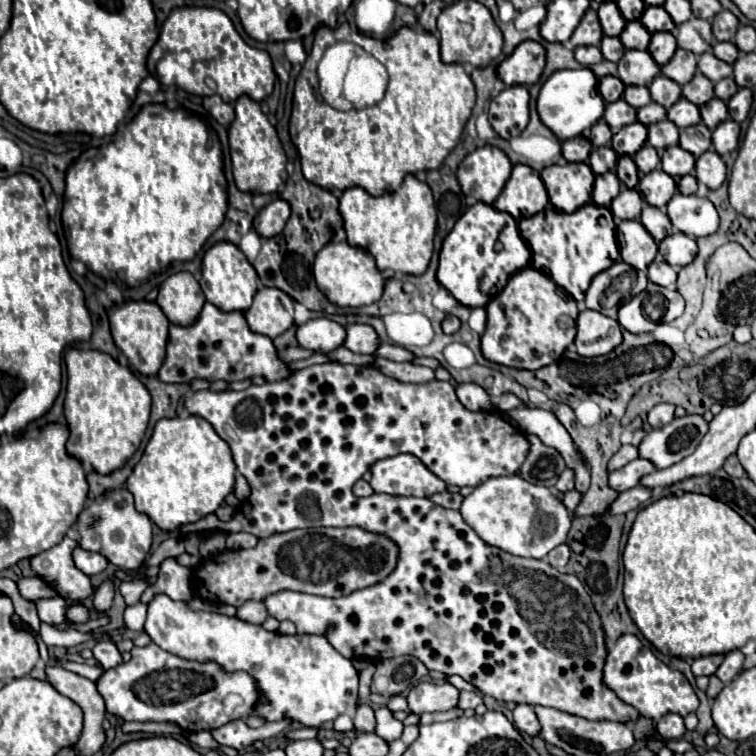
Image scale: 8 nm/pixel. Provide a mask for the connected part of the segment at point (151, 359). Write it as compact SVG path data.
M126 300L122 304L114 304L112 308L108 308L108 318L116 346L132 362L136 372L148 376L156 374L166 354L166 340L170 326L162 308L156 302L148 302L148 300Z

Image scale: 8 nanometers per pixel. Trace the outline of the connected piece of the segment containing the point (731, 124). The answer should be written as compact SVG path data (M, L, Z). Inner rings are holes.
M728 118L722 124L718 124L716 130L712 132L712 146L718 154L732 152L738 146L738 136L740 136L740 126L732 118Z

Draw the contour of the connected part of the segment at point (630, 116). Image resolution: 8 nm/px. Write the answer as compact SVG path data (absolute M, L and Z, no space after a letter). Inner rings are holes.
M620 98L616 102L606 104L604 120L612 128L612 132L618 132L622 126L628 126L628 124L634 124L636 122L636 110Z

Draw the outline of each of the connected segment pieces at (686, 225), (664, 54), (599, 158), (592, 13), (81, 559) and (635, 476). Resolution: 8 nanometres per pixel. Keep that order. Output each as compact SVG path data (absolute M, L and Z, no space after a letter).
M676 192L668 202L668 218L672 226L690 238L710 236L718 230L718 212L708 198L684 196Z
M654 32L648 52L652 54L658 66L664 66L676 52L676 38L670 32Z
M604 146L604 148L594 148L590 152L588 164L594 174L604 174L604 172L610 172L616 168L616 160L618 160L616 152L612 152L612 148Z
M588 8L584 18L580 20L578 28L574 30L572 38L570 38L570 44L576 48L576 46L600 46L600 40L602 40L602 28L600 28L600 22L598 22L598 16L596 16L596 10L594 8Z
M78 546L74 548L72 558L74 558L74 564L76 564L84 574L88 574L88 576L102 572L102 570L108 566L108 560L106 560L102 554L86 552L86 550L78 548Z
M632 460L628 462L626 466L610 472L610 486L616 490L616 492L622 492L622 490L628 490L628 488L634 488L638 486L640 478L646 476L646 474L652 474L656 470L656 466L650 462L650 460Z

